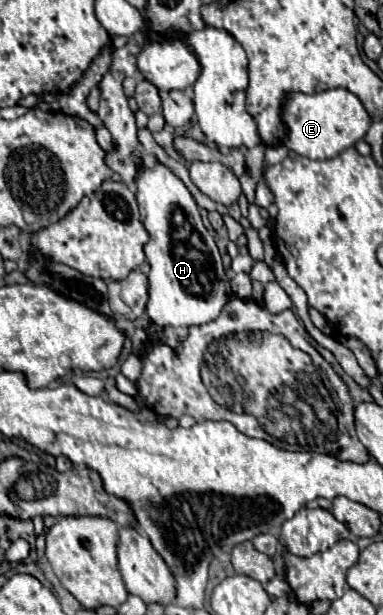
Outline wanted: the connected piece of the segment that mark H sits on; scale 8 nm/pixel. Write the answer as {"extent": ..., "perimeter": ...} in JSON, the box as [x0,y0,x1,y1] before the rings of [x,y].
{"extent":[137,164,233,328],"perimeter":[[[163,164],[139,168],[137,202],[141,222],[149,232],[145,256],[151,264],[147,314],[153,324],[165,328],[189,328],[215,320],[233,298],[217,244],[201,222],[199,208],[185,184]]]}

